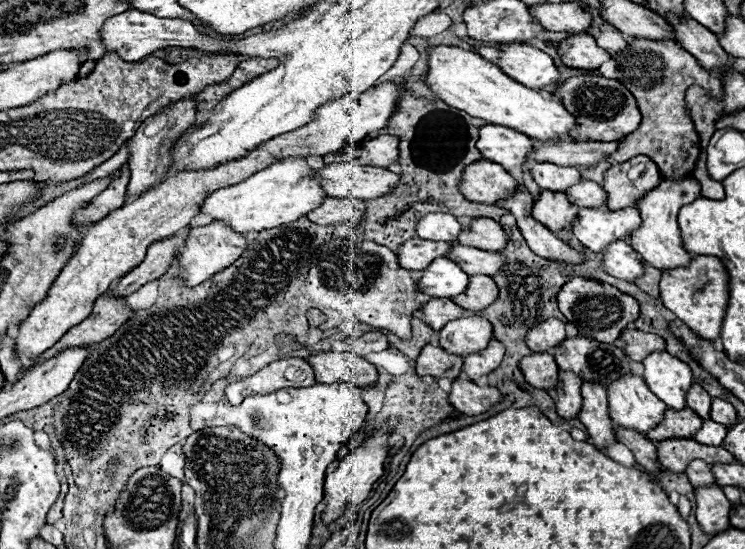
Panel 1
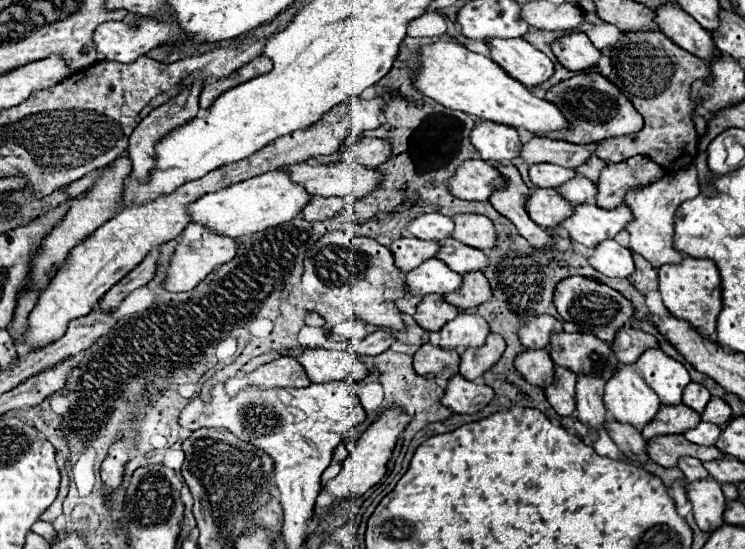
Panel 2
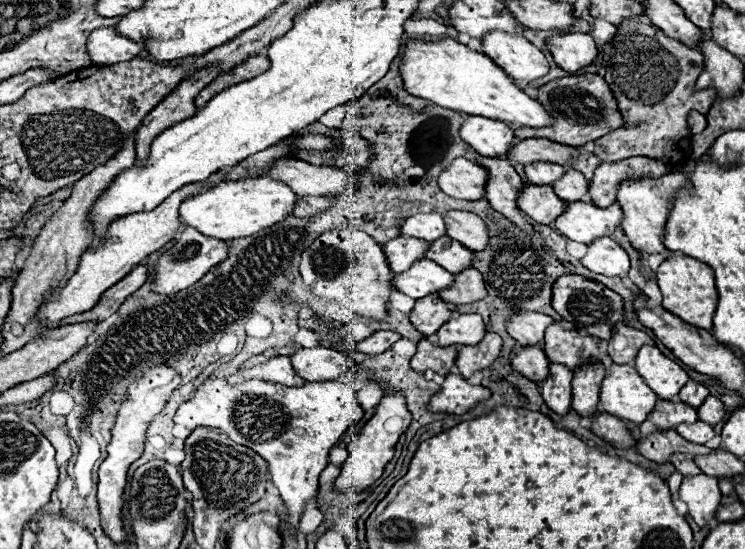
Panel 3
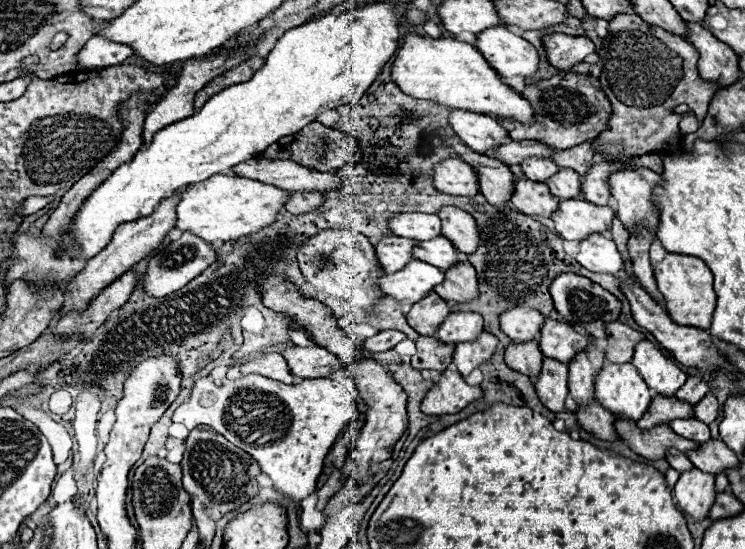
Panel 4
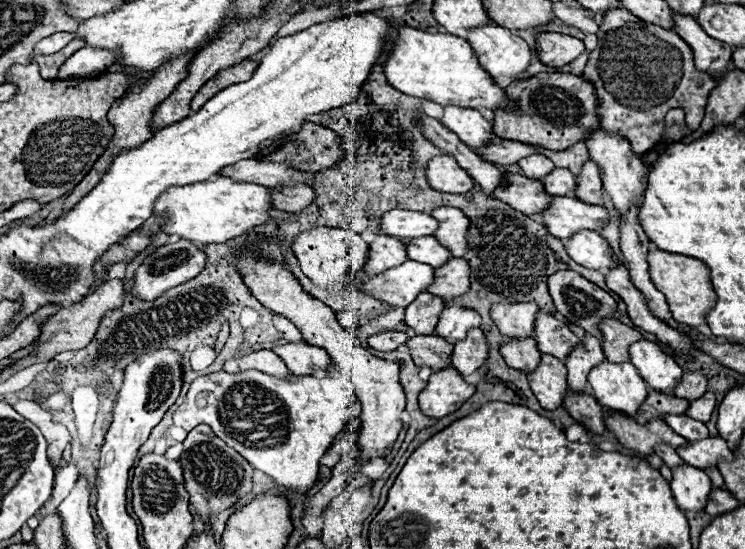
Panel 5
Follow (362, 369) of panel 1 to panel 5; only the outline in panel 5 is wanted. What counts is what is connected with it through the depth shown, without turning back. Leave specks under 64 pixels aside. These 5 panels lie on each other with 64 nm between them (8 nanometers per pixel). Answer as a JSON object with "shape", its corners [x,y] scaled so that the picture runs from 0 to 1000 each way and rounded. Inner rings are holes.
{"shape":[[[379,627],[370,630],[368,641],[384,659],[387,674],[395,685],[419,685],[427,674],[438,674],[446,656],[438,645],[438,638],[416,627]]]}

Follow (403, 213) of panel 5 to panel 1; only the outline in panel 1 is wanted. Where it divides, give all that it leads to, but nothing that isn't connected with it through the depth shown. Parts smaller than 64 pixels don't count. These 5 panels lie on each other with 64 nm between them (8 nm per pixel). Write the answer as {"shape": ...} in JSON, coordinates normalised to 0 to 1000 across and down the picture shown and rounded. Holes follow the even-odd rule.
{"shape":[[[580,386],[569,393],[558,415],[561,430],[569,437],[583,437],[583,441],[612,441],[615,426],[626,419],[628,408],[620,408],[612,393],[607,390],[593,390],[593,386]]]}

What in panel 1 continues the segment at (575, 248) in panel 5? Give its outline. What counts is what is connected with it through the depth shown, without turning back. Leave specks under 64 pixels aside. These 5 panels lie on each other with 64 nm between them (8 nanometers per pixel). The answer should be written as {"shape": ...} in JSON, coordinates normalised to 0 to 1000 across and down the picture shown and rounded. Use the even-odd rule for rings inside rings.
{"shape":[[[830,437],[830,441],[821,441],[811,463],[811,488],[819,503],[824,506],[835,506],[835,510],[854,510],[859,503],[864,503],[864,474],[862,466],[840,441]]]}

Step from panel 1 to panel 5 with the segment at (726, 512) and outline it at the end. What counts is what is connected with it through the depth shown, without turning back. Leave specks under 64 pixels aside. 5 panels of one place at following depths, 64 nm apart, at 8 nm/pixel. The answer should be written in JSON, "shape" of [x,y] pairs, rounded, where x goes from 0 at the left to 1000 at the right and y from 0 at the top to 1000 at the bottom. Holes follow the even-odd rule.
{"shape":[[[926,845],[902,852],[902,900],[907,907],[907,918],[921,933],[942,933],[948,925],[956,878],[950,863],[940,852],[932,852]]]}

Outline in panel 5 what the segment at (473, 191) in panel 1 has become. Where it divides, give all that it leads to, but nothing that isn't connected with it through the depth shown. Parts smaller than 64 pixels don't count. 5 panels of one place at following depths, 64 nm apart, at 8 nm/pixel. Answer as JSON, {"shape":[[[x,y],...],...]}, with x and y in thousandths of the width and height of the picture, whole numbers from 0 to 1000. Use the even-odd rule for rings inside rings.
{"shape":[[[585,284],[577,291],[572,324],[577,339],[588,350],[607,350],[607,353],[626,353],[634,346],[636,328],[615,302],[607,284]]]}

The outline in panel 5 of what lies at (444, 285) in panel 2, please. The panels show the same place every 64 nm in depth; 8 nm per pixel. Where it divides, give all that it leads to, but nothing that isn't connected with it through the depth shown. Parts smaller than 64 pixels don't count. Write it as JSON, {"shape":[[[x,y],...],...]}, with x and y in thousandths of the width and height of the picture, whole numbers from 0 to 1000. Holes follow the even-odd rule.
{"shape":[[[545,474],[540,485],[518,492],[489,517],[489,532],[526,557],[545,561],[572,521],[583,514],[583,488],[566,477]]]}

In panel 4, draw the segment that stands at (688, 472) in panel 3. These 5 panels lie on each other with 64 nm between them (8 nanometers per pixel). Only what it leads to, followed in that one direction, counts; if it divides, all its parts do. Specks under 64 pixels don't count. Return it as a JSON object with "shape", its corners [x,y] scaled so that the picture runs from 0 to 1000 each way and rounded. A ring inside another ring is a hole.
{"shape":[[[899,816],[899,820],[897,820],[894,838],[897,838],[897,842],[899,842],[899,849],[902,849],[902,852],[907,852],[910,860],[921,860],[921,856],[932,852],[932,845],[921,834],[921,827],[915,827],[913,820],[905,820],[905,816]]]}

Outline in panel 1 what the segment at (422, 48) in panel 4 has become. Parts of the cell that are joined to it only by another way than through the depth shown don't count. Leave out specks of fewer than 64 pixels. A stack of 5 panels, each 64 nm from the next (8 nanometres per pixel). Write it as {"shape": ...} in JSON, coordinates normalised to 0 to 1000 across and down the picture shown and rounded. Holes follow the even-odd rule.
{"shape":[[[585,84],[577,91],[574,142],[572,153],[583,171],[615,200],[626,200],[636,215],[647,215],[658,226],[679,230],[695,237],[714,255],[725,259],[754,259],[762,251],[765,237],[776,233],[770,208],[765,208],[749,182],[730,182],[725,168],[695,153],[682,142],[666,117],[650,109],[647,102],[609,87],[609,84]]]}

